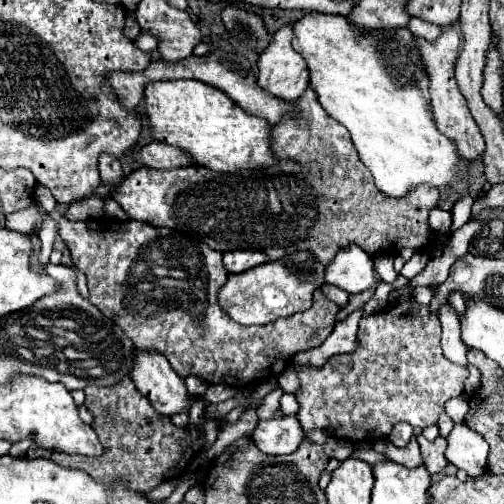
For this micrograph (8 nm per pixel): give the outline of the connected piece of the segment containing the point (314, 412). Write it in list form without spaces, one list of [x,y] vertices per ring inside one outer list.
[[[410,298],[408,302],[386,308],[386,312],[364,316],[360,320],[358,348],[354,352],[336,354],[328,358],[322,368],[304,368],[298,376],[300,390],[296,392],[296,400],[300,404],[298,420],[302,430],[322,430],[330,436],[360,444],[386,438],[396,422],[408,422],[410,426],[420,428],[436,424],[438,416],[444,412],[444,402],[464,392],[468,370],[444,358],[440,346],[440,320],[428,310],[428,306]]]

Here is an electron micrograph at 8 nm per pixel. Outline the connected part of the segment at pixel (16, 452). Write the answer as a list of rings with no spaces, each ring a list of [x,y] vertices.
[[[28,437],[20,442],[14,443],[10,449],[9,455],[13,458],[24,457],[28,448],[33,444],[31,437]]]

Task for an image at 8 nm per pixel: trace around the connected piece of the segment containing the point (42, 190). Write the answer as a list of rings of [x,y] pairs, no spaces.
[[[42,184],[36,186],[36,198],[38,198],[40,206],[42,206],[46,212],[52,212],[52,208],[56,206],[56,200],[54,200],[52,192],[50,192],[46,186],[42,186]]]

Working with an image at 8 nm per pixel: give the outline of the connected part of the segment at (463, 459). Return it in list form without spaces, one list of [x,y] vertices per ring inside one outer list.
[[[454,424],[446,436],[446,460],[458,470],[464,470],[470,478],[478,478],[486,472],[486,456],[490,446],[480,434],[470,430],[466,424]]]

